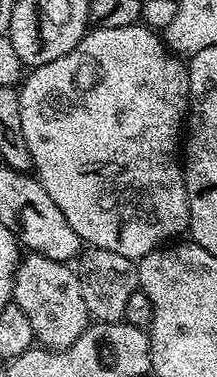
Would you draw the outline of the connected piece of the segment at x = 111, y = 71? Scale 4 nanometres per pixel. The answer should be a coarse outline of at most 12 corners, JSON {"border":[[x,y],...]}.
{"border":[[90,29],[20,87],[36,177],[82,243],[188,231],[188,65]]}

